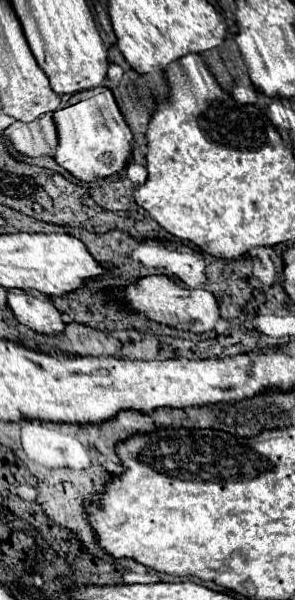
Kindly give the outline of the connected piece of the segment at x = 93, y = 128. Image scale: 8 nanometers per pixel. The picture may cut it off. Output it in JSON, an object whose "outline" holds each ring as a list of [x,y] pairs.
{"outline":[[[102,87],[102,93],[96,97],[54,111],[54,123],[58,129],[58,147],[54,159],[80,181],[110,177],[122,171],[132,157],[132,131],[120,115],[112,91],[106,87]]]}

